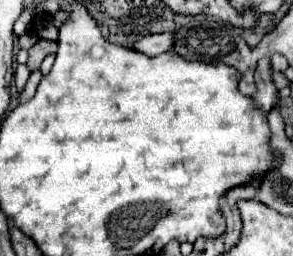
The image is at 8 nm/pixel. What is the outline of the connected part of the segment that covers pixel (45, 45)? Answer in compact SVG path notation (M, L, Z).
M38 40L38 42L28 50L28 54L30 54L30 58L28 58L28 68L30 68L30 70L38 70L38 66L42 64L42 60L44 60L48 54L56 52L56 48L58 48L58 44L56 44L54 40Z

